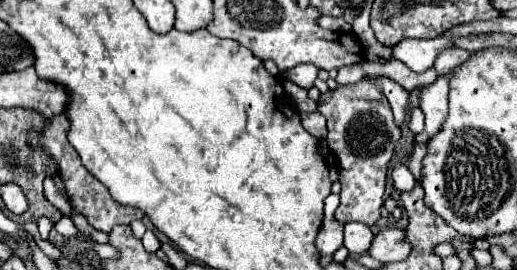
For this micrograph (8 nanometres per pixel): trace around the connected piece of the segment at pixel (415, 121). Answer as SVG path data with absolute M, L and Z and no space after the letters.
M411 109L409 111L409 125L407 127L413 135L423 131L423 113L421 113L421 109Z

